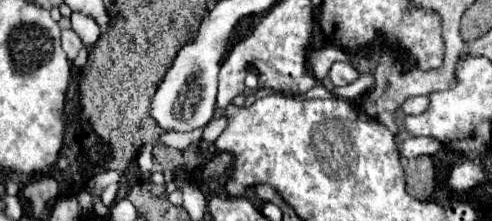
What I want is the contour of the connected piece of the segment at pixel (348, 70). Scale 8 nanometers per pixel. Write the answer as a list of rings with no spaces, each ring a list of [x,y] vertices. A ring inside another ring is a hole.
[[[334,63],[328,71],[328,77],[334,87],[344,87],[358,79],[358,71],[350,63]]]

